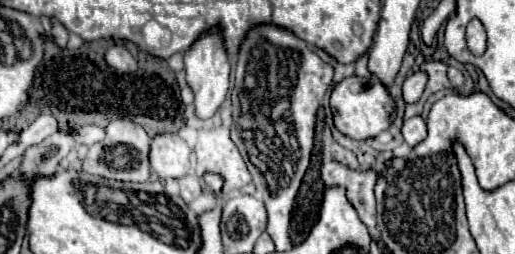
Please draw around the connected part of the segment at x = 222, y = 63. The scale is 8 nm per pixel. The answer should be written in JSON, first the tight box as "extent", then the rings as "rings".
{"extent":[185,31,229,119],"rings":[[[217,31],[205,33],[185,53],[185,73],[187,73],[187,85],[195,95],[195,115],[199,119],[213,117],[219,111],[229,91],[229,57],[225,47],[221,45],[221,37]]]}

